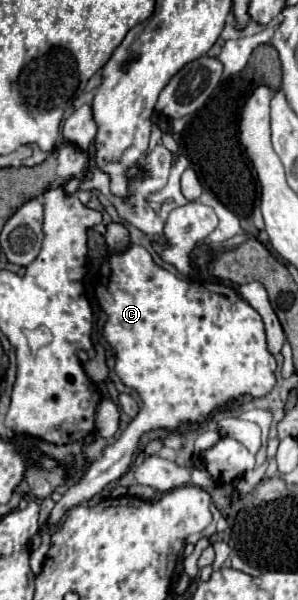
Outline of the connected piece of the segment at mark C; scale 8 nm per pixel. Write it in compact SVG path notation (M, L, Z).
M129 244L125 250L109 254L101 264L95 296L107 314L103 336L115 350L115 372L127 388L139 392L143 406L133 422L123 430L119 440L109 444L103 454L89 464L85 474L69 486L69 490L51 510L49 524L57 524L69 508L89 500L107 484L119 480L129 470L143 432L157 428L179 430L187 424L201 424L217 406L229 404L231 400L245 394L261 398L275 386L277 362L267 350L263 322L259 314L245 300L241 300L233 288L221 282L177 278L169 270L157 266L143 246Z

